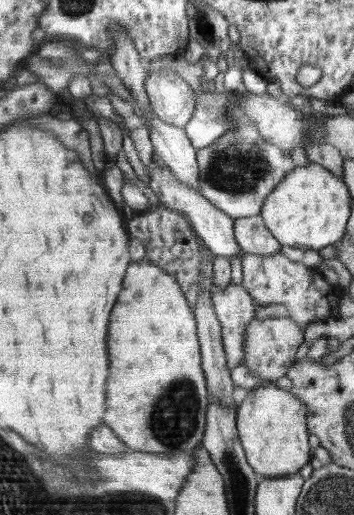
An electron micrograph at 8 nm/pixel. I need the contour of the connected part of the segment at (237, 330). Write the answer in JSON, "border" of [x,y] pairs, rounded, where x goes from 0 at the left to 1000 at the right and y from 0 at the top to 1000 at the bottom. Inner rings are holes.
{"border":[[[653,550],[638,559],[607,551],[599,577],[627,633],[644,713],[658,718],[689,703],[698,635],[720,617],[720,602],[732,590],[684,551]]]}

